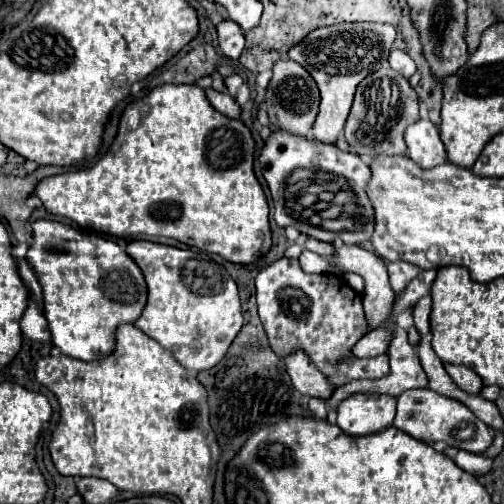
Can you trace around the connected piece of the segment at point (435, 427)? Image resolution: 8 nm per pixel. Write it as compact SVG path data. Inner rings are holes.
M427 387L425 389L409 389L397 397L397 415L395 415L393 425L397 429L405 431L407 435L415 437L417 441L423 441L423 443L445 441L447 445L457 447L457 449L465 449L469 453L485 453L487 447L493 443L491 429L481 419L477 419L467 405L463 405L457 399L439 395ZM465 425L475 427L475 433L471 439L459 439L459 433Z

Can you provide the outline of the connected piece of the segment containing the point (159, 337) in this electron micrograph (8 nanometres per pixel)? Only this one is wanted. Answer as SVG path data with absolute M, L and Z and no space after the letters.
M133 239L133 241L129 241L125 251L141 267L147 287L149 287L147 307L143 309L135 327L139 327L143 333L153 337L165 349L169 349L187 371L199 373L199 371L207 371L207 369L215 367L227 355L227 349L231 347L233 339L237 337L237 333L243 327L239 289L237 289L235 281L231 279L231 275L223 273L219 269L219 265L213 261L199 263L199 255L193 249L179 249L173 245L151 243L147 239Z

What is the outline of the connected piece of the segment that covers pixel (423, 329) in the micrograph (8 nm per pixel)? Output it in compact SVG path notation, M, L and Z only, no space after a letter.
M425 295L413 309L413 319L415 319L415 327L421 333L421 337L429 337L431 335L431 325L429 325L429 315L431 315L431 295Z

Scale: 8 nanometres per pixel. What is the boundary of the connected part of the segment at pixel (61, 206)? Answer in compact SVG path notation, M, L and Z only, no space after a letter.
M161 85L155 87L147 97L143 99L135 99L130 103L121 117L119 123L119 133L115 143L111 145L111 149L105 153L105 157L99 159L97 165L83 169L83 171L73 171L73 173L61 173L61 175L53 175L43 179L37 187L35 187L35 195L43 201L45 209L53 215L63 215L71 221L75 221L83 231L93 229L99 233L107 233L113 237L127 237L127 235L149 235L149 237L169 237L175 239L187 247L197 247L201 251L209 251L209 253L217 253L227 261L233 263L243 263L249 265L255 259L263 257L269 249L271 249L271 225L269 225L269 205L267 205L267 197L263 193L261 183L255 177L255 169L253 169L253 155L255 155L255 139L253 133L249 131L249 127L239 121L239 119L229 119L225 115L221 115L219 111L213 111L211 103L205 99L205 89L201 89L199 85Z

